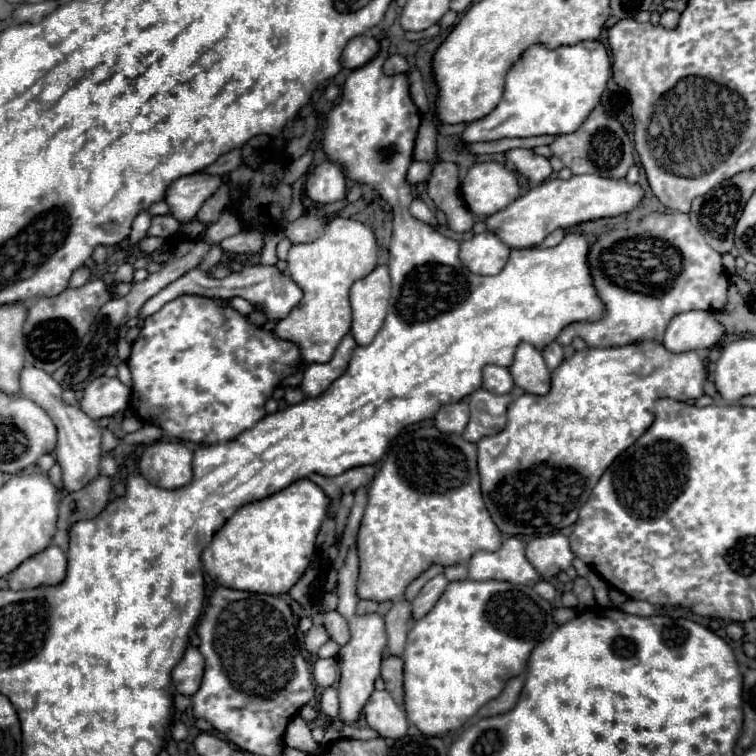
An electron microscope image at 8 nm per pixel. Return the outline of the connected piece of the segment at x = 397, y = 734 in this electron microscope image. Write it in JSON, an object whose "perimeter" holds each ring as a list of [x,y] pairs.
{"perimeter":[[[374,691],[368,699],[368,703],[362,709],[362,715],[368,723],[368,727],[376,729],[380,737],[384,739],[400,739],[406,735],[408,719],[400,705],[394,703],[394,699],[388,695],[388,691]]]}

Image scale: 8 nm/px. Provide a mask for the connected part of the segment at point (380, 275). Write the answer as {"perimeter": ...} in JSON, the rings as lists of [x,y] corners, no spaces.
{"perimeter":[[[378,265],[372,273],[358,279],[350,289],[352,303],[352,335],[356,343],[370,343],[380,331],[390,299],[390,275],[386,265]]]}

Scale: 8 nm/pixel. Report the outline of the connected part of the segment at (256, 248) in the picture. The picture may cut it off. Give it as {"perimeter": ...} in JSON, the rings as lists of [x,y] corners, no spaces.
{"perimeter":[[[242,231],[234,237],[228,237],[222,241],[222,247],[226,253],[236,255],[256,255],[264,249],[264,235],[260,231]]]}

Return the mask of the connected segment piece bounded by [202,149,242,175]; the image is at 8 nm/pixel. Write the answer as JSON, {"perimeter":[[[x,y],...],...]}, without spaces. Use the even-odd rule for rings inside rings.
{"perimeter":[[[234,149],[230,153],[220,155],[212,165],[202,169],[202,173],[208,173],[208,175],[226,175],[226,173],[234,171],[240,165],[242,165],[242,153],[240,153],[240,149]]]}

